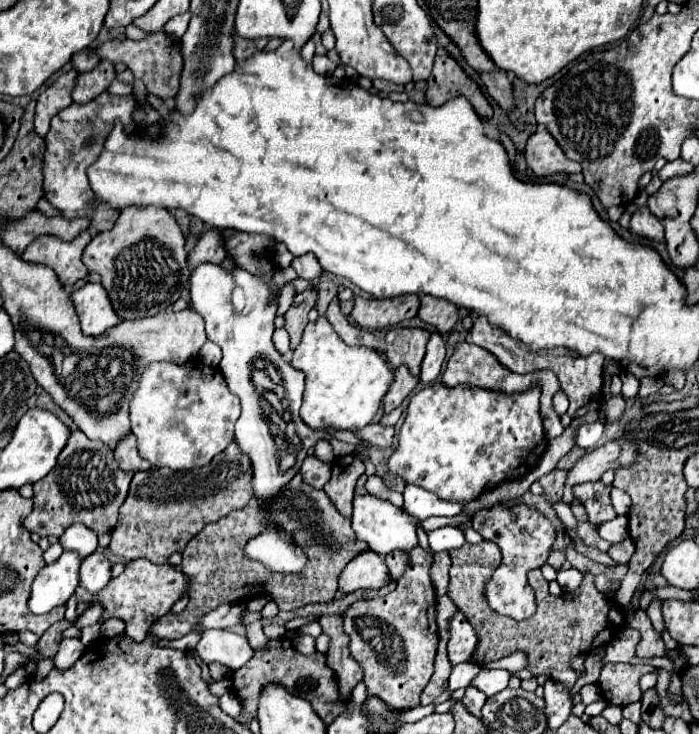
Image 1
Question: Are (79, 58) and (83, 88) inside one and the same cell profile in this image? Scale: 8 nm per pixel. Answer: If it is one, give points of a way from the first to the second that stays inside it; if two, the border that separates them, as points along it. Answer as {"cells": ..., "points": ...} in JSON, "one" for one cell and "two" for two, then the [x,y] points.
{"cells":"two","points":[[79,72],[83,73],[86,71],[91,71],[101,60]]}

